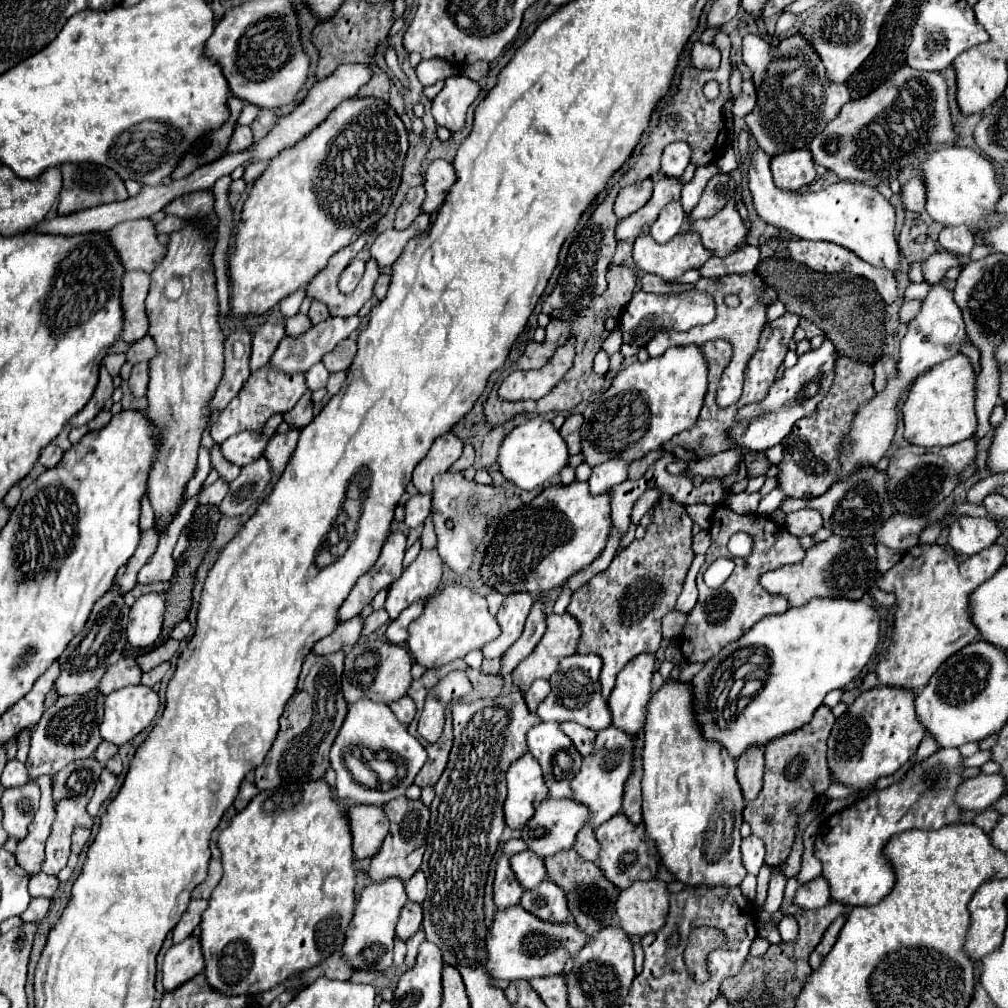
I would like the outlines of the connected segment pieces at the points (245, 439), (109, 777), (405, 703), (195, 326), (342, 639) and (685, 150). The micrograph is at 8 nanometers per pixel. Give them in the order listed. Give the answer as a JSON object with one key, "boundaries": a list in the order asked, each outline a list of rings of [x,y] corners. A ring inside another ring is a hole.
{"boundaries":[[[[244,431],[240,435],[234,435],[232,439],[226,439],[220,449],[228,461],[244,467],[262,457],[268,439],[270,437],[262,431]]],[[[102,771],[102,775],[100,775],[100,781],[98,781],[98,785],[96,785],[96,791],[94,791],[94,797],[90,799],[90,803],[88,803],[88,813],[92,815],[92,817],[96,817],[96,813],[98,813],[98,809],[100,809],[100,805],[110,797],[110,793],[112,793],[112,789],[114,789],[114,785],[116,785],[116,777],[110,773],[110,771]]],[[[404,695],[402,699],[398,699],[396,703],[392,703],[390,705],[390,709],[394,711],[394,715],[398,717],[398,721],[400,723],[404,723],[404,725],[410,725],[412,723],[412,719],[414,719],[414,715],[416,715],[416,707],[414,707],[414,701],[408,697],[408,695]]],[[[188,227],[188,231],[170,235],[164,261],[150,273],[152,285],[146,297],[146,307],[150,311],[148,333],[156,341],[158,355],[150,363],[148,415],[164,435],[162,449],[148,481],[148,497],[156,515],[154,529],[158,535],[166,533],[184,503],[186,485],[196,469],[200,439],[210,423],[210,401],[224,371],[224,335],[218,325],[216,279],[210,253],[212,243],[204,243],[204,235],[200,235],[196,227]],[[174,277],[182,283],[178,299],[166,295],[166,285]]],[[[360,615],[340,623],[328,637],[320,639],[316,645],[314,645],[314,653],[318,655],[326,655],[326,653],[334,653],[346,645],[356,645],[358,639],[360,639],[360,633],[362,633],[362,627],[364,627],[364,619]]],[[[686,141],[670,143],[662,155],[662,171],[668,177],[680,177],[688,167],[692,157],[692,147]]]]}

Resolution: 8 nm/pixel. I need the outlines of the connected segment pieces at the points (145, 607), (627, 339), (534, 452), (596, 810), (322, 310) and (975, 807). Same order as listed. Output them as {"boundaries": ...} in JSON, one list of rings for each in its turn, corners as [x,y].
{"boundaries":[[[[158,593],[142,595],[130,611],[130,623],[126,629],[128,641],[134,647],[148,647],[152,645],[162,629],[164,617],[164,597]]],[[[636,291],[622,313],[620,327],[624,343],[646,347],[648,341],[660,331],[688,331],[696,325],[706,325],[712,319],[714,319],[714,299],[708,293],[686,291],[686,293],[656,295],[656,293]]],[[[534,417],[514,427],[498,449],[500,471],[504,473],[506,479],[514,481],[520,489],[526,489],[526,491],[542,487],[552,477],[560,475],[560,471],[568,465],[568,457],[570,455],[566,451],[564,439],[560,437],[558,429],[544,417]]],[[[608,727],[596,735],[592,755],[584,757],[580,773],[572,779],[572,799],[584,803],[590,809],[590,825],[598,827],[622,809],[624,787],[634,773],[634,737],[622,729]]],[[[312,301],[308,317],[310,317],[310,319],[312,319],[312,323],[316,325],[316,323],[320,323],[320,321],[328,319],[328,317],[330,317],[330,311],[328,311],[326,303],[322,303],[322,301]]],[[[978,775],[966,779],[956,791],[956,803],[962,811],[984,811],[992,807],[1006,793],[1004,775]]]]}

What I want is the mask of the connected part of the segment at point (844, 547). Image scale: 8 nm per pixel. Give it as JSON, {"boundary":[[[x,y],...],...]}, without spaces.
{"boundary":[[[832,535],[830,539],[814,545],[806,551],[806,557],[796,565],[784,565],[780,569],[762,575],[760,583],[766,591],[774,595],[784,595],[790,607],[800,607],[814,597],[842,597],[842,599],[862,599],[870,589],[876,587],[880,579],[876,569],[876,547],[870,543],[858,543],[852,537]]]}

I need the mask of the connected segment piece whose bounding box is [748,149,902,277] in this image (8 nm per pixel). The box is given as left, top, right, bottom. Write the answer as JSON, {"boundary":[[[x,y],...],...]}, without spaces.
{"boundary":[[[758,149],[750,159],[750,193],[758,215],[772,227],[784,229],[798,239],[830,241],[850,249],[860,259],[874,267],[890,271],[894,277],[900,273],[902,253],[894,237],[896,213],[894,207],[878,193],[878,189],[864,183],[840,181],[818,193],[792,193],[774,185],[770,173],[770,157]]]}

